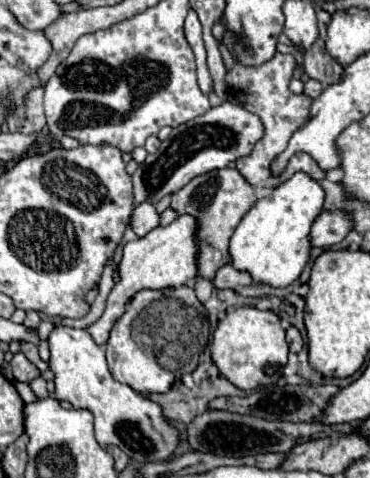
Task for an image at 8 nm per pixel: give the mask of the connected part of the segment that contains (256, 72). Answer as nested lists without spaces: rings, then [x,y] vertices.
[[[277,52],[273,60],[261,64],[261,66],[247,68],[247,66],[241,66],[239,62],[235,62],[235,68],[229,70],[225,76],[225,82],[231,88],[231,94],[237,94],[245,102],[245,108],[249,108],[249,112],[257,114],[265,126],[265,136],[255,144],[253,152],[249,156],[245,156],[245,160],[237,160],[237,170],[245,176],[245,180],[251,186],[275,188],[281,182],[289,180],[289,176],[293,176],[295,172],[305,172],[315,180],[325,178],[325,172],[321,172],[321,168],[317,168],[317,164],[313,164],[313,160],[309,160],[309,156],[305,156],[305,154],[293,156],[293,162],[289,162],[289,168],[285,168],[285,176],[281,176],[281,180],[273,180],[273,176],[269,176],[269,164],[271,164],[273,156],[277,156],[277,152],[285,150],[285,144],[289,142],[291,132],[301,128],[301,124],[309,116],[311,100],[305,94],[293,94],[289,90],[289,80],[293,76],[293,70],[295,70],[295,58],[291,54]]]

